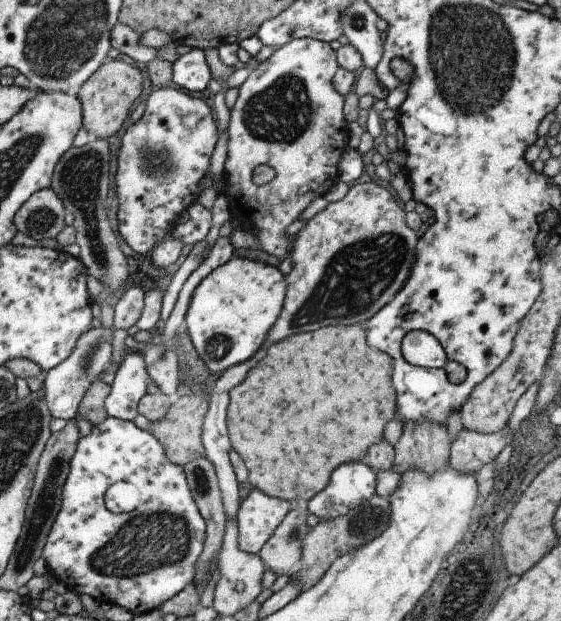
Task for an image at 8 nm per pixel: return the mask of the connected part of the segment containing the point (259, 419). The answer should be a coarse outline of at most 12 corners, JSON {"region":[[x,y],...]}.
{"region":[[325,326],[229,390],[249,484],[304,505],[395,414],[392,360]]}

